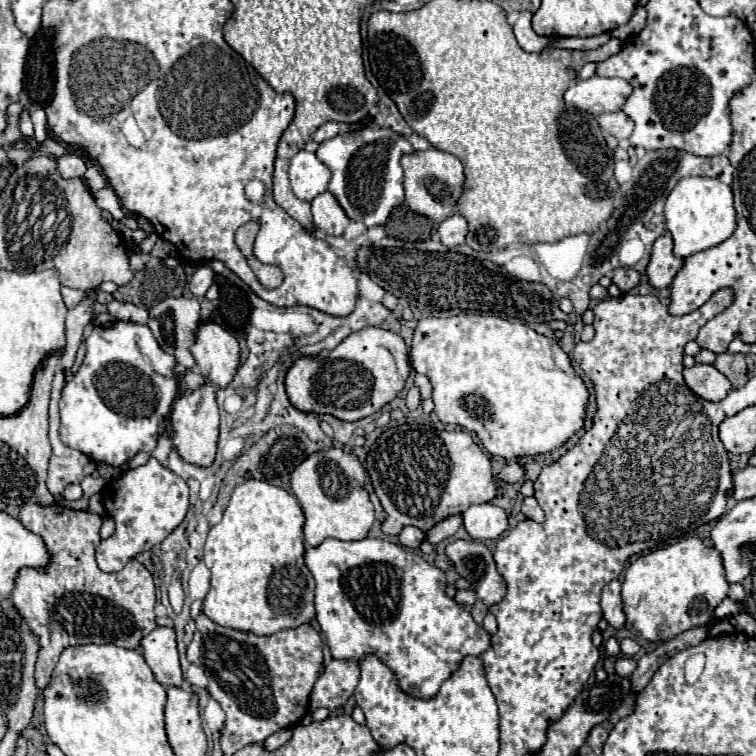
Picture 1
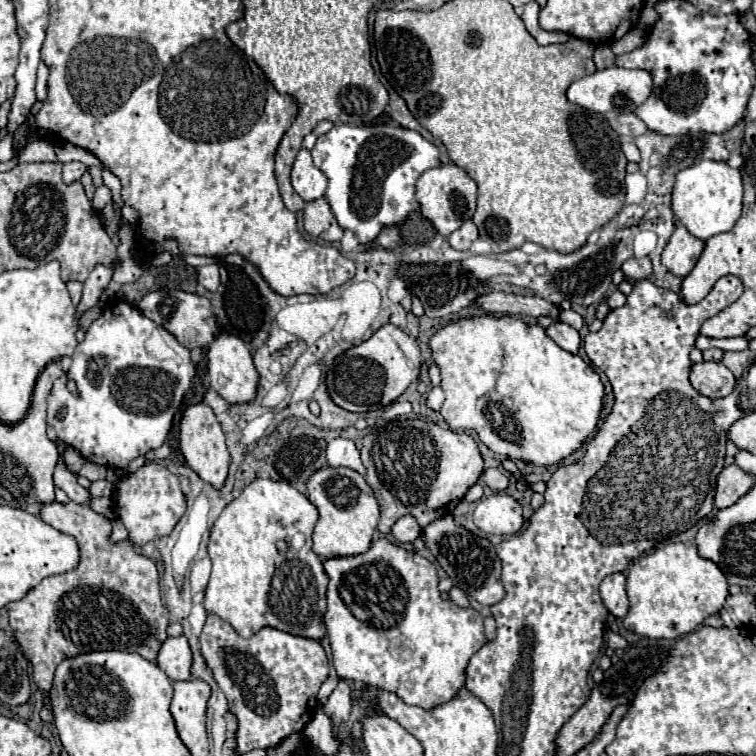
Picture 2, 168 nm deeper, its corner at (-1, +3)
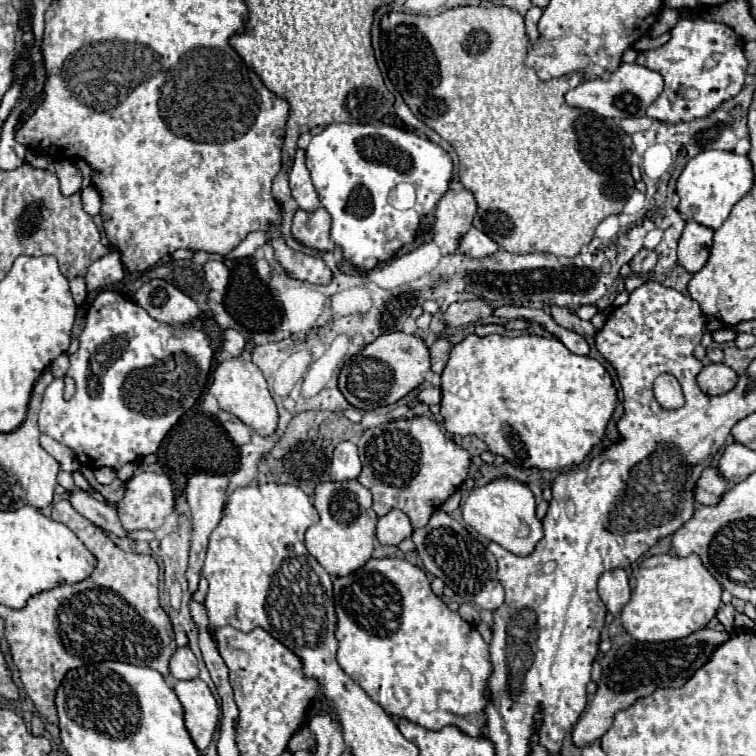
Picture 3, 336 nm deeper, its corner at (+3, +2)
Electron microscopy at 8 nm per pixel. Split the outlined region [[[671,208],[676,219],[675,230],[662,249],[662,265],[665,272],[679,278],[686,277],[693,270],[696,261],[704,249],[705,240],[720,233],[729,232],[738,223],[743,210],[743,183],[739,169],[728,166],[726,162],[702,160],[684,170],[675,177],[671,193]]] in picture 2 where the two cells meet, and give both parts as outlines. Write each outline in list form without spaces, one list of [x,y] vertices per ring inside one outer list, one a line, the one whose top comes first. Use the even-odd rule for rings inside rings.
[[[702,160],[680,170],[671,193],[671,208],[676,222],[682,224],[694,239],[705,241],[711,236],[729,232],[738,223],[743,210],[743,183],[739,169],[728,166],[726,162]]]
[[[675,223],[670,239],[662,249],[662,265],[665,272],[679,278],[686,277],[700,258],[705,241],[694,239],[682,224]]]

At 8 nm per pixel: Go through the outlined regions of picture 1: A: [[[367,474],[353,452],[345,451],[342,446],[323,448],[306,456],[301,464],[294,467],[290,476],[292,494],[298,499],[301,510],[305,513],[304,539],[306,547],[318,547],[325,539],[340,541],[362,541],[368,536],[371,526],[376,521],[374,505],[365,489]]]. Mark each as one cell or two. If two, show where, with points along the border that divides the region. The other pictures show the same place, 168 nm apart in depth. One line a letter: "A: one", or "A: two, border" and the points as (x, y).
A: one

